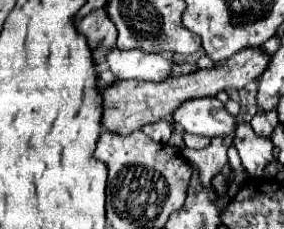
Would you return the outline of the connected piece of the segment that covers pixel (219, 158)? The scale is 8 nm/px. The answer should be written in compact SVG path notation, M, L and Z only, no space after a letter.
M215 137L211 139L211 145L205 149L199 149L199 151L185 149L183 151L185 159L197 169L205 189L211 189L211 181L227 165L227 149L231 143L233 143L233 137L225 137L225 139Z

